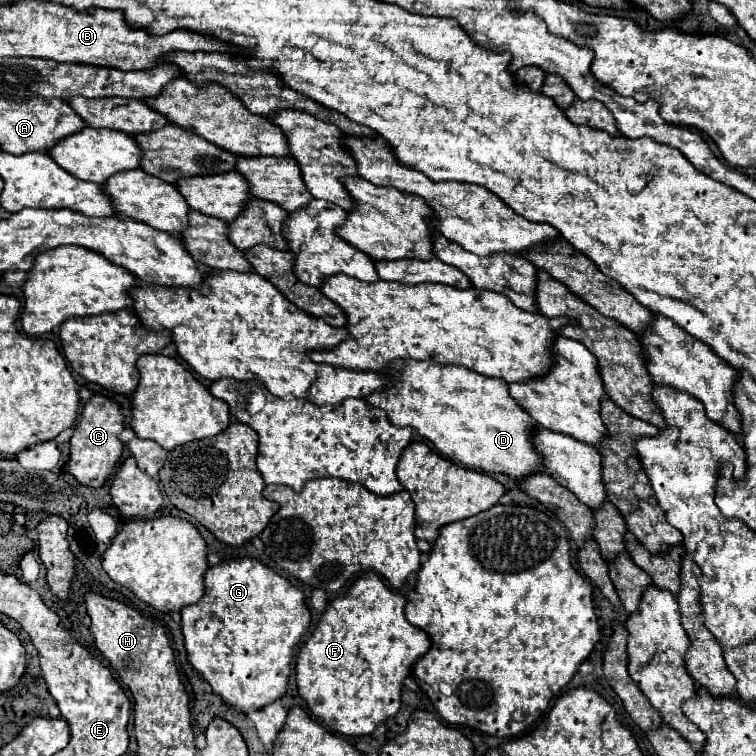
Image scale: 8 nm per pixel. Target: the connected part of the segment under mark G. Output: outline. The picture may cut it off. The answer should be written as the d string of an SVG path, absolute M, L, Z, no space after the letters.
M249 557L209 567L205 573L203 597L197 603L181 609L181 627L185 629L183 633L189 663L201 673L205 681L209 681L217 695L221 695L233 709L241 713L247 713L249 709L263 709L287 693L291 659L309 625L311 613L303 593L271 569L267 583L267 567L261 561Z

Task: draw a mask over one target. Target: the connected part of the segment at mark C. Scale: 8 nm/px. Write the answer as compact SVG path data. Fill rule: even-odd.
M93 395L81 413L81 421L77 423L73 437L71 437L71 455L69 455L69 463L67 469L71 471L71 475L87 485L87 487L103 487L105 481L113 475L113 471L119 467L119 459L123 453L123 443L119 441L119 433L123 431L123 413L121 407L103 397L103 395Z

